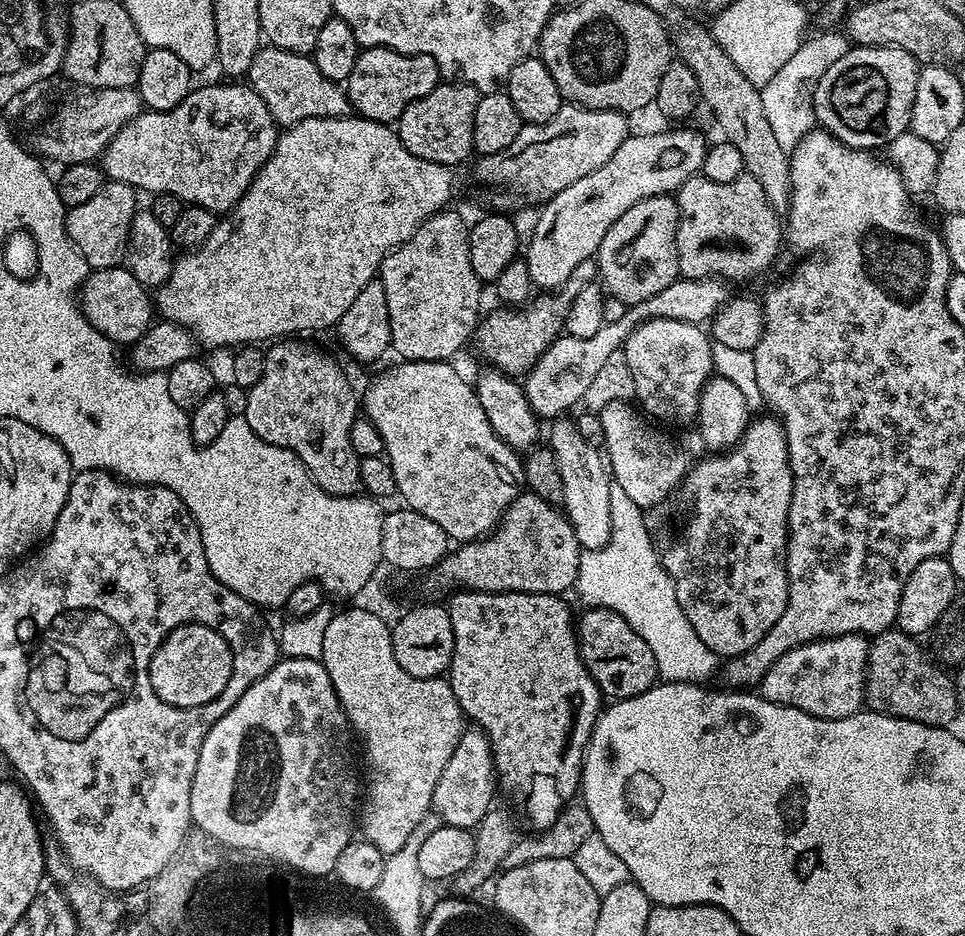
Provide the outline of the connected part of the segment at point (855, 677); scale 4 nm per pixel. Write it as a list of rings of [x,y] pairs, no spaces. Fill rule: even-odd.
[[[846,634],[845,636],[827,636],[824,640],[815,640],[798,646],[782,654],[782,658],[778,658],[778,662],[774,662],[770,670],[766,670],[758,686],[758,694],[770,702],[790,706],[794,710],[802,710],[818,718],[827,720],[850,718],[861,711],[864,704],[864,673],[868,671],[868,645],[869,641],[865,637]]]

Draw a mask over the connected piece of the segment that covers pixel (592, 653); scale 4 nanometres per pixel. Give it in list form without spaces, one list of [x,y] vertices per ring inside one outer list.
[[[588,608],[581,616],[579,613],[575,629],[582,662],[609,701],[634,698],[656,687],[658,677],[654,654],[650,646],[646,646],[646,642],[634,634],[634,626],[630,626],[622,614],[614,614],[614,610],[605,608]]]

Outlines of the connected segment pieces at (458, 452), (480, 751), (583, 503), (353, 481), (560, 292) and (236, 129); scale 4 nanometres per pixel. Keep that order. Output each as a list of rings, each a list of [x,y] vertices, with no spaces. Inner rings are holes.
[[[405,360],[396,362],[393,368],[378,373],[373,378],[372,385],[365,392],[362,392],[362,412],[374,426],[374,430],[378,430],[378,434],[382,434],[384,456],[390,470],[394,470],[394,482],[396,483],[399,499],[404,499],[401,501],[418,514],[426,514],[426,518],[430,518],[430,522],[442,526],[442,530],[447,534],[449,541],[467,542],[488,535],[500,523],[509,506],[520,495],[525,478],[524,465],[517,449],[510,447],[509,444],[504,444],[502,438],[498,438],[498,434],[494,434],[494,426],[490,426],[490,422],[486,418],[486,410],[482,410],[482,402],[478,402],[475,387],[454,365],[455,363],[447,360]]]
[[[475,726],[469,727],[458,738],[458,746],[454,746],[454,754],[450,754],[450,762],[446,762],[438,778],[438,786],[434,786],[431,811],[443,823],[472,830],[494,807],[492,795],[497,795],[497,792],[498,777],[488,736]]]
[[[557,418],[547,425],[547,447],[554,454],[558,474],[562,478],[562,511],[568,517],[570,526],[578,538],[581,549],[598,550],[604,548],[610,538],[610,486],[613,479],[605,457],[596,453],[597,449],[578,434],[575,419]]]
[[[284,338],[265,351],[262,378],[247,389],[244,420],[250,422],[250,430],[254,430],[258,438],[295,454],[322,490],[335,496],[357,495],[361,491],[360,457],[356,455],[354,446],[350,446],[350,426],[354,426],[358,418],[358,392],[348,385],[343,370],[326,353],[298,341],[296,338]]]
[[[595,259],[587,260],[574,269],[574,274],[570,274],[570,278],[566,278],[566,282],[560,288],[547,294],[533,295],[527,304],[517,308],[496,306],[489,316],[487,313],[477,323],[474,333],[474,345],[476,344],[481,358],[485,360],[483,363],[497,368],[500,372],[506,372],[513,378],[527,374],[534,362],[538,362],[540,355],[564,332],[564,319],[570,310],[570,302],[574,302],[574,297],[578,295],[578,290],[593,283],[597,276]]]
[[[224,83],[228,84],[208,84],[205,88],[200,88],[200,86],[193,87],[192,91],[188,93],[187,98],[178,106],[174,106],[170,110],[162,110],[161,112],[144,110],[141,111],[139,116],[129,120],[128,124],[122,126],[122,130],[106,146],[102,157],[102,167],[105,177],[108,180],[117,180],[123,184],[128,184],[141,193],[159,194],[165,192],[166,194],[174,194],[179,200],[184,201],[185,205],[193,208],[205,208],[217,214],[229,212],[240,201],[242,194],[246,194],[246,190],[252,185],[252,179],[258,174],[260,167],[270,158],[270,154],[276,145],[278,125],[270,114],[270,110],[266,110],[266,102],[262,102],[262,98],[258,98],[258,94],[247,83]]]

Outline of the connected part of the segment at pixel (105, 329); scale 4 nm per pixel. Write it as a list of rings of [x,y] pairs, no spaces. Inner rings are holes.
[[[127,266],[115,268],[98,268],[89,275],[80,286],[78,293],[80,310],[106,338],[110,338],[117,346],[131,346],[148,333],[154,323],[154,300],[149,289],[144,287]]]

